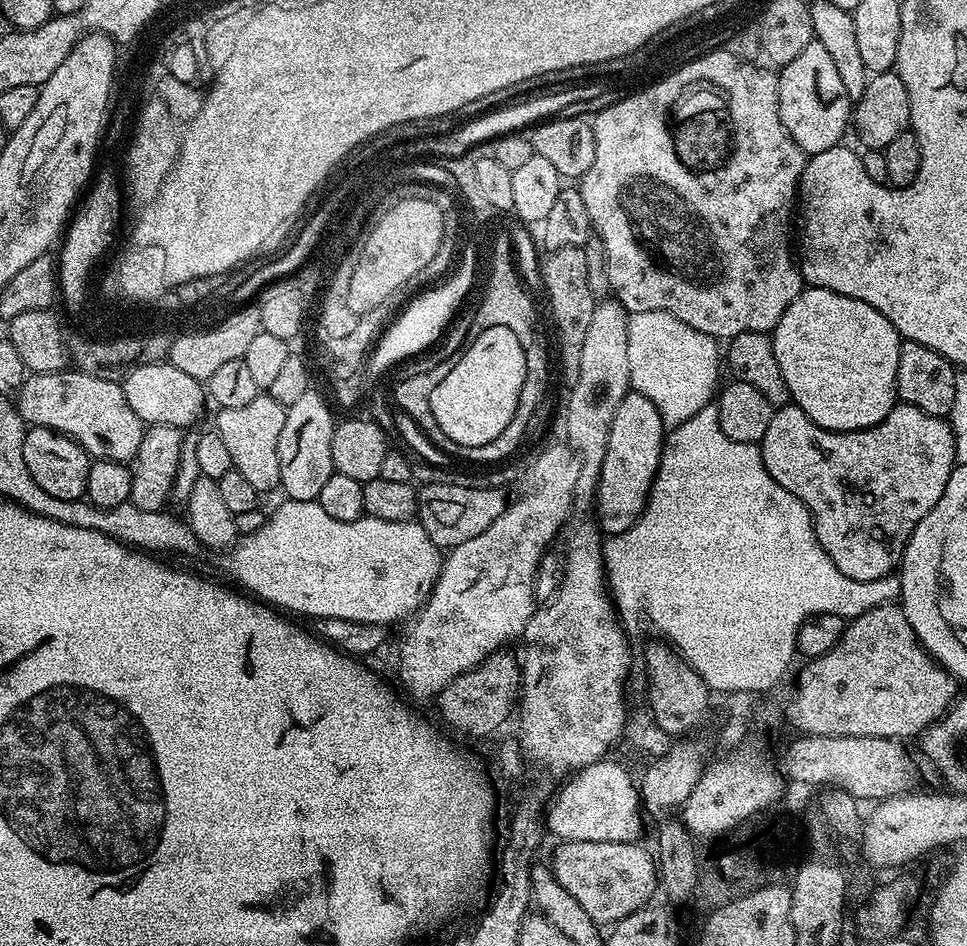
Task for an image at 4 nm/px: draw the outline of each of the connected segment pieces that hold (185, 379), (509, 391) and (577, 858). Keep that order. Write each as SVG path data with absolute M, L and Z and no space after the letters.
M140 362L135 367L137 368L122 380L126 402L130 402L134 414L138 414L138 418L148 426L165 424L188 430L206 405L206 392L201 381L190 378L190 374L184 374L167 362Z
M496 330L488 331L480 336L480 341L472 345L464 360L456 363L456 369L450 370L447 378L442 378L439 386L434 386L434 415L440 420L443 431L454 434L454 439L461 442L480 442L488 436L497 436L506 430L510 418L514 418L514 410L518 406L520 387L524 381L524 360L515 351L514 338Z
M573 840L557 843L556 853L552 856L551 879L556 880L558 886L562 886L563 890L566 890L583 910L586 910L593 925L615 926L622 918L645 907L651 901L648 900L651 896L653 898L657 895L658 864L653 853L651 851L648 853L642 845L643 843L640 842L623 844L622 842L574 842Z

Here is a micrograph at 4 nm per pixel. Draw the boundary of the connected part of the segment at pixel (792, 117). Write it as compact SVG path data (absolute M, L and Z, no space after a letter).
M813 42L778 72L778 114L782 118L782 126L794 138L794 142L808 156L818 154L822 150L830 150L837 147L844 136L844 131L849 131L850 117L854 111L853 101L848 98L846 86L842 86L842 77L838 74L834 62L830 58L830 53L821 46Z

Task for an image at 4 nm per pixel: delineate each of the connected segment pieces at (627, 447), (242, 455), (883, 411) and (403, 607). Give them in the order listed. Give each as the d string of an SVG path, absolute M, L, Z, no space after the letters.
M635 390L627 392L614 410L610 432L606 438L606 454L602 458L600 477L597 478L594 489L595 523L601 533L617 536L644 513L648 492L659 468L660 451L665 437L666 425L654 402Z
M257 394L254 402L247 406L222 408L215 413L215 431L220 433L222 442L230 450L232 466L246 478L261 494L271 488L280 488L280 459L278 458L278 438L282 438L282 426L288 417L285 405L279 404L271 394Z
M805 287L800 296L786 308L786 314L782 314L782 318L776 323L776 327L772 329L770 335L774 346L774 358L778 358L778 370L782 370L782 378L788 387L791 403L799 406L818 427L831 432L866 430L870 426L882 422L886 418L886 414L890 414L890 410L896 407L898 403L896 375L898 374L898 354L902 337L885 316L878 314L878 310L874 310L874 306L866 306L866 302L858 302L858 298L846 298L842 294L834 294L825 288Z
M285 499L282 502L260 528L243 535L224 554L228 556L220 560L221 566L234 579L265 603L302 610L318 620L342 617L343 620L388 626L412 610L414 612L424 596L421 587L427 582L429 585L439 575L443 555L419 521L378 519L369 515L356 520L340 520L328 514L319 501Z

